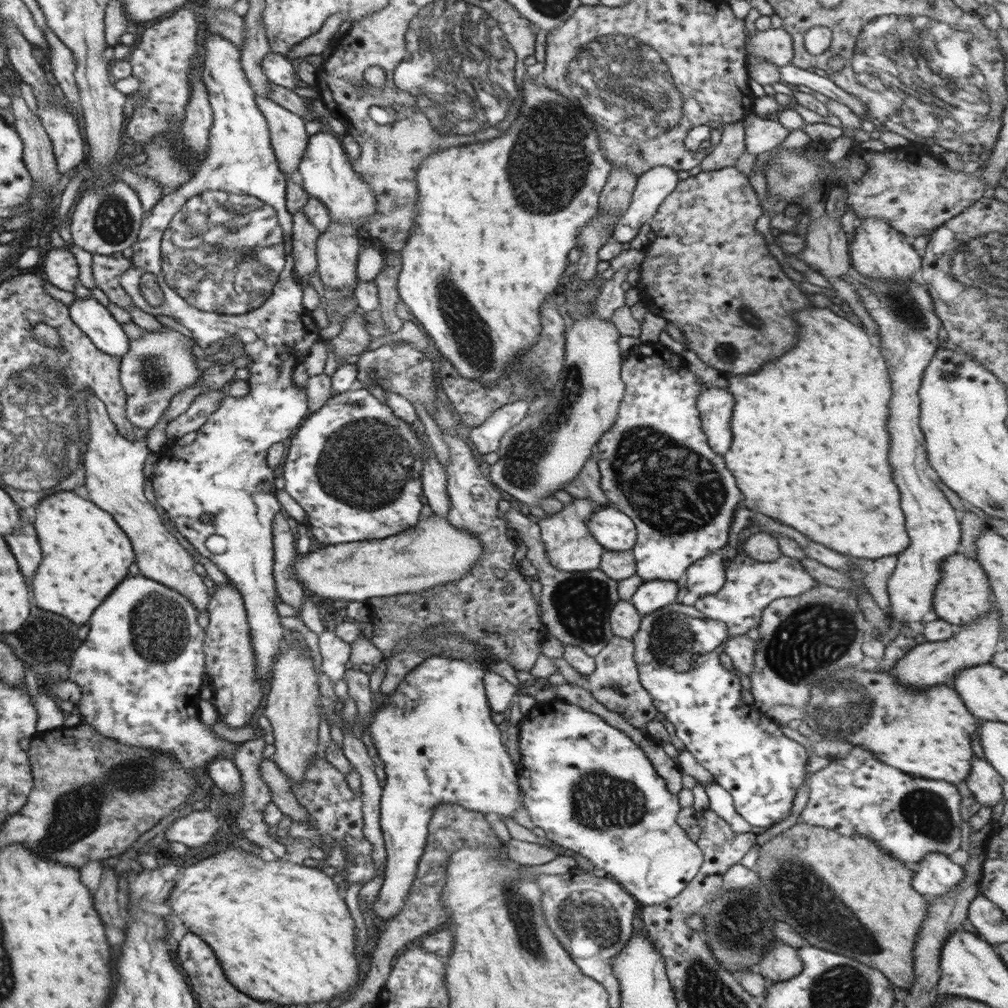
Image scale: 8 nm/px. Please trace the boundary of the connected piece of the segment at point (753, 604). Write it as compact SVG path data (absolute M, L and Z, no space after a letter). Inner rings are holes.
M746 555L726 562L726 580L717 593L700 597L695 607L708 618L727 624L729 636L746 636L751 628L758 628L762 611L773 600L794 598L813 591L818 581L802 566L799 559L782 555L772 561L757 561Z

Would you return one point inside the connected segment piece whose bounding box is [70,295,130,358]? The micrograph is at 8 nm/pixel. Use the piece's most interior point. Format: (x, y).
(94, 319)

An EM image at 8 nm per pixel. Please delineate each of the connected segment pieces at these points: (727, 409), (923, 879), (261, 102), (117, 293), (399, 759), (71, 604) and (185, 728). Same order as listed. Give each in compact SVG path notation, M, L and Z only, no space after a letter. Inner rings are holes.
M705 384L700 398L698 398L698 410L702 419L701 426L710 448L716 454L722 455L730 442L732 442L732 408L734 408L734 397L730 392L714 388L712 384Z
M929 854L915 867L912 885L928 899L943 895L964 878L964 869L954 864L949 856L942 854Z
M255 95L255 101L268 123L280 169L288 178L298 178L298 166L309 138L304 128L306 120L268 97Z
M115 252L109 255L92 253L92 276L95 286L103 290L109 298L118 306L129 309L134 305L133 299L125 291L121 284L121 279L131 266L131 260L124 257L121 252Z
M434 655L414 667L389 697L382 698L381 706L374 711L369 726L370 749L385 766L380 771L385 781L380 801L380 828L387 851L385 880L372 905L377 923L402 912L424 854L434 809L439 804L460 805L481 812L488 818L498 816L506 822L520 808L518 798L522 794L517 763L512 761L506 746L502 745L502 734L493 721L493 712L485 693L484 675L485 664L479 660L466 661L448 655Z
M58 492L56 496L44 497L36 508L35 526L40 546L42 562L32 578L32 590L36 604L44 610L66 616L74 624L86 624L96 606L128 576L128 566L134 562L134 554L126 534L118 528L119 524L104 509L98 508L90 500L76 496L74 492Z
M130 576L130 580L126 580L126 584L122 584L122 588L118 588L118 592L114 592L114 596L110 596L110 600L106 600L106 604L102 604L102 608L98 608L98 612L94 612L94 620L90 620L90 632L86 642L75 650L72 666L69 666L69 680L76 683L83 691L80 702L76 704L76 713L80 714L82 722L93 726L98 732L101 732L108 738L118 739L121 743L133 747L142 747L158 751L160 756L168 755L177 763L181 764L183 769L191 772L194 768L212 762L218 755L223 757L228 754L236 754L241 744L224 740L217 736L215 732L210 732L198 718L198 700L194 700L200 692L200 684L202 684L202 676L204 676L204 654L202 654L202 642L204 642L204 628L196 622L198 609L194 606L193 601L182 593L176 592L173 588L160 584L157 580L145 576Z

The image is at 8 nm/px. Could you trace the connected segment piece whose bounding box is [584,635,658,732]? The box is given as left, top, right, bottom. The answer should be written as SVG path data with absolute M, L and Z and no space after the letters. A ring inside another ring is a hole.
M614 635L614 638L595 656L595 671L589 676L589 681L584 687L608 710L621 714L632 726L647 732L647 724L656 719L658 710L648 691L641 685L639 670L633 659L634 649L631 640Z

